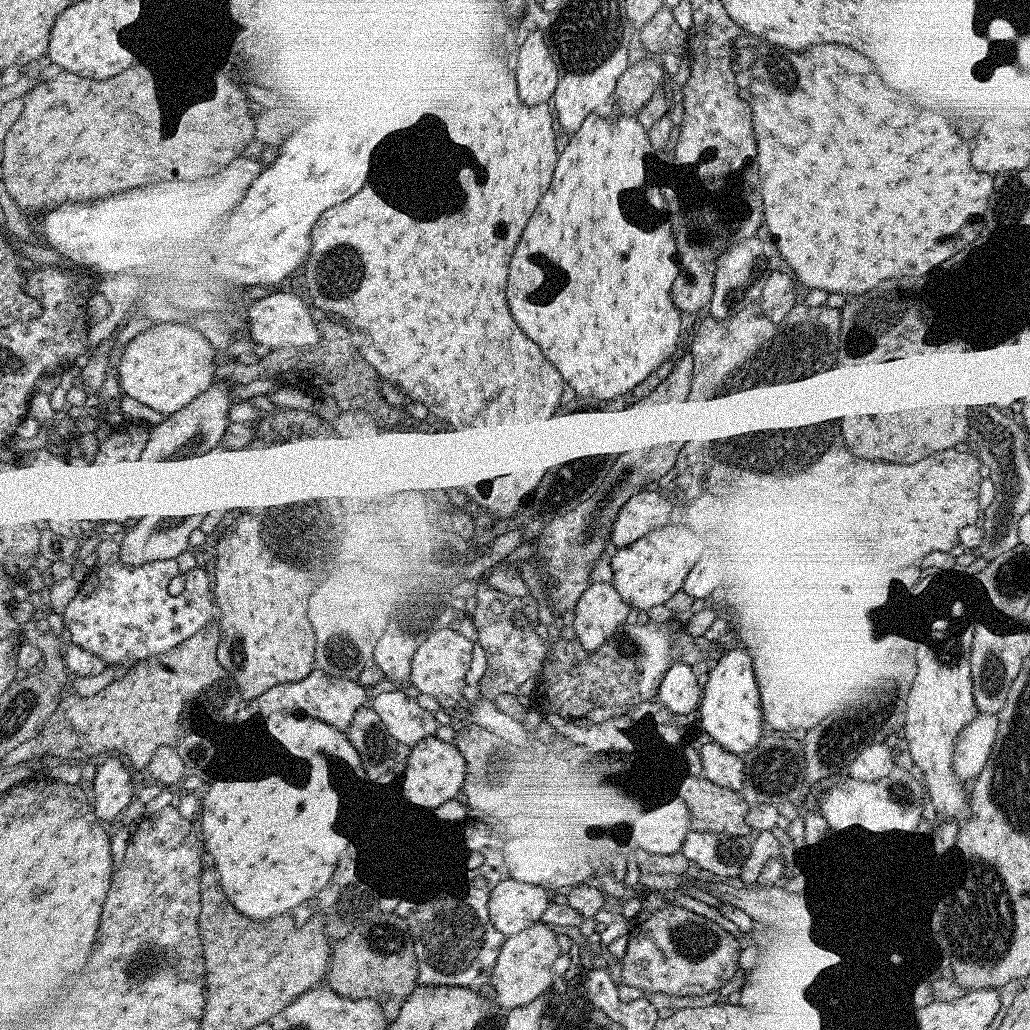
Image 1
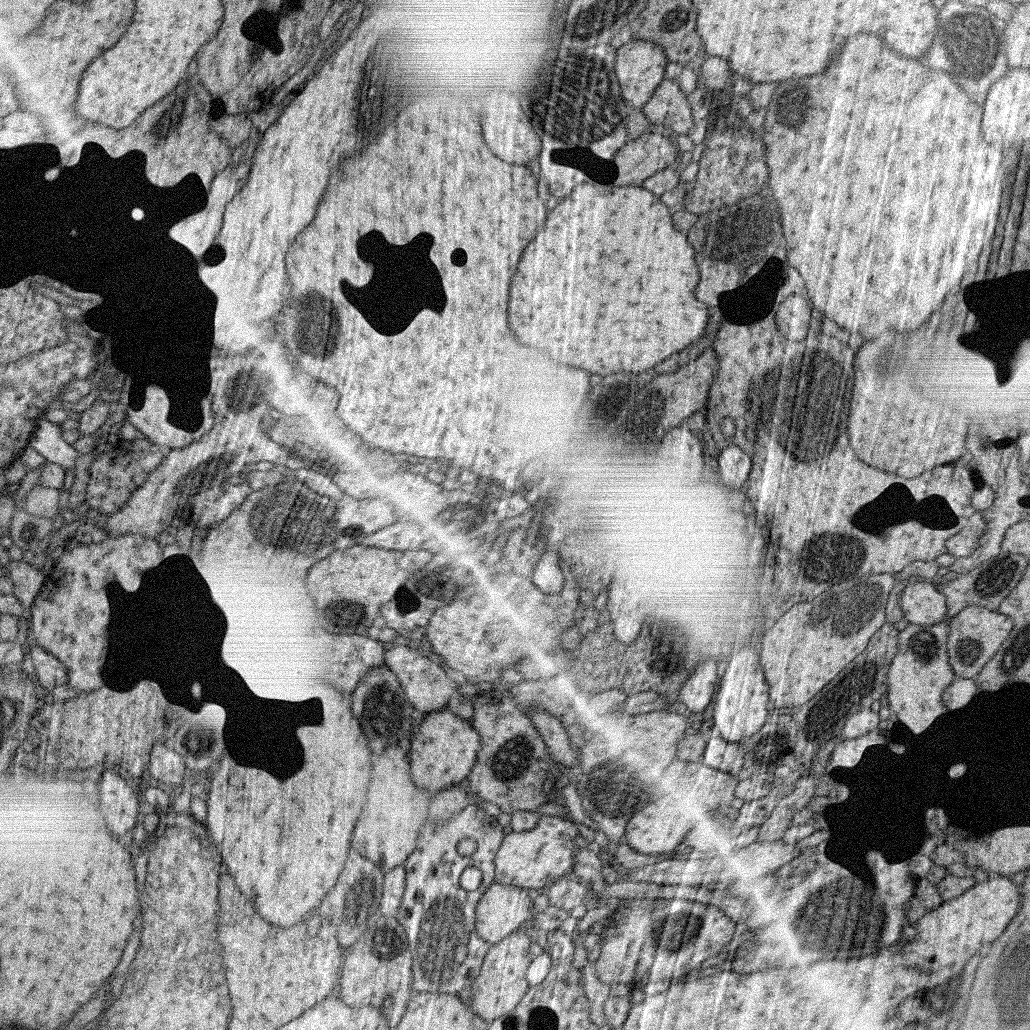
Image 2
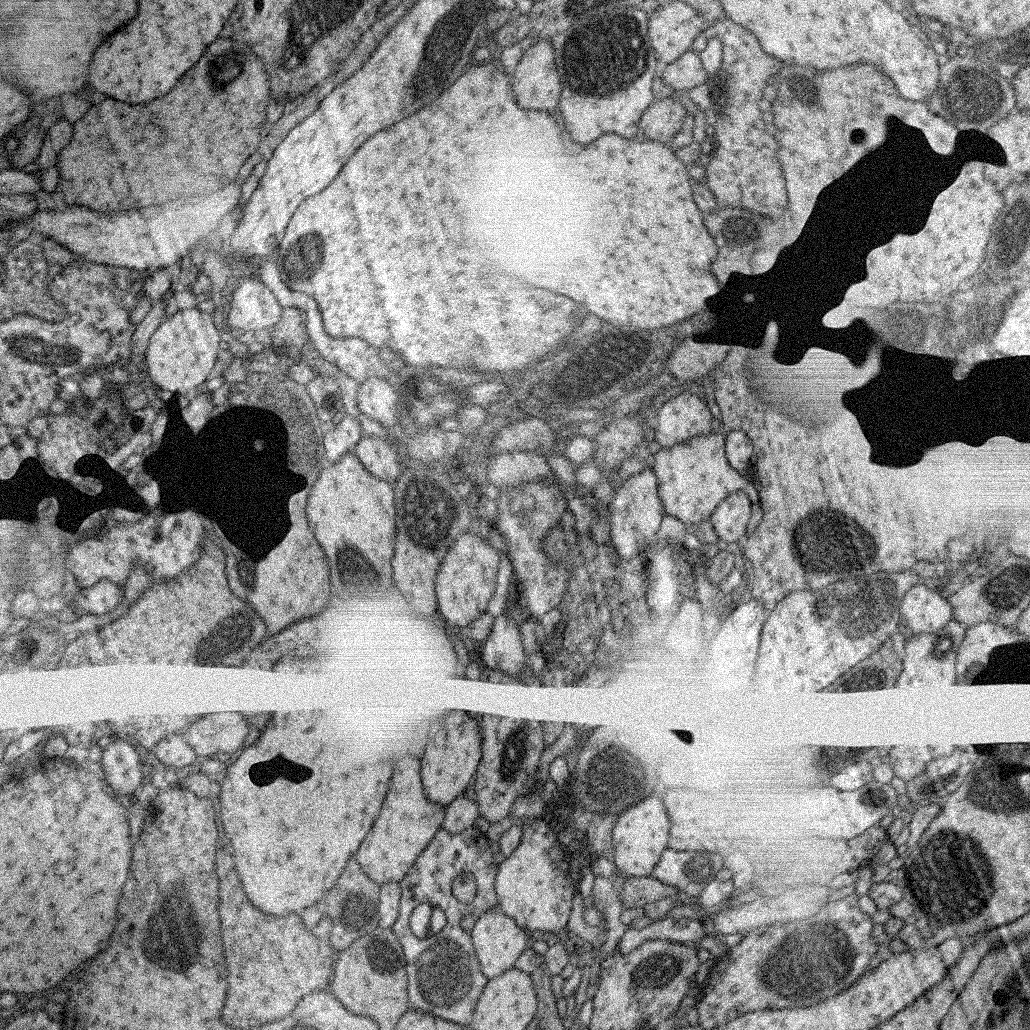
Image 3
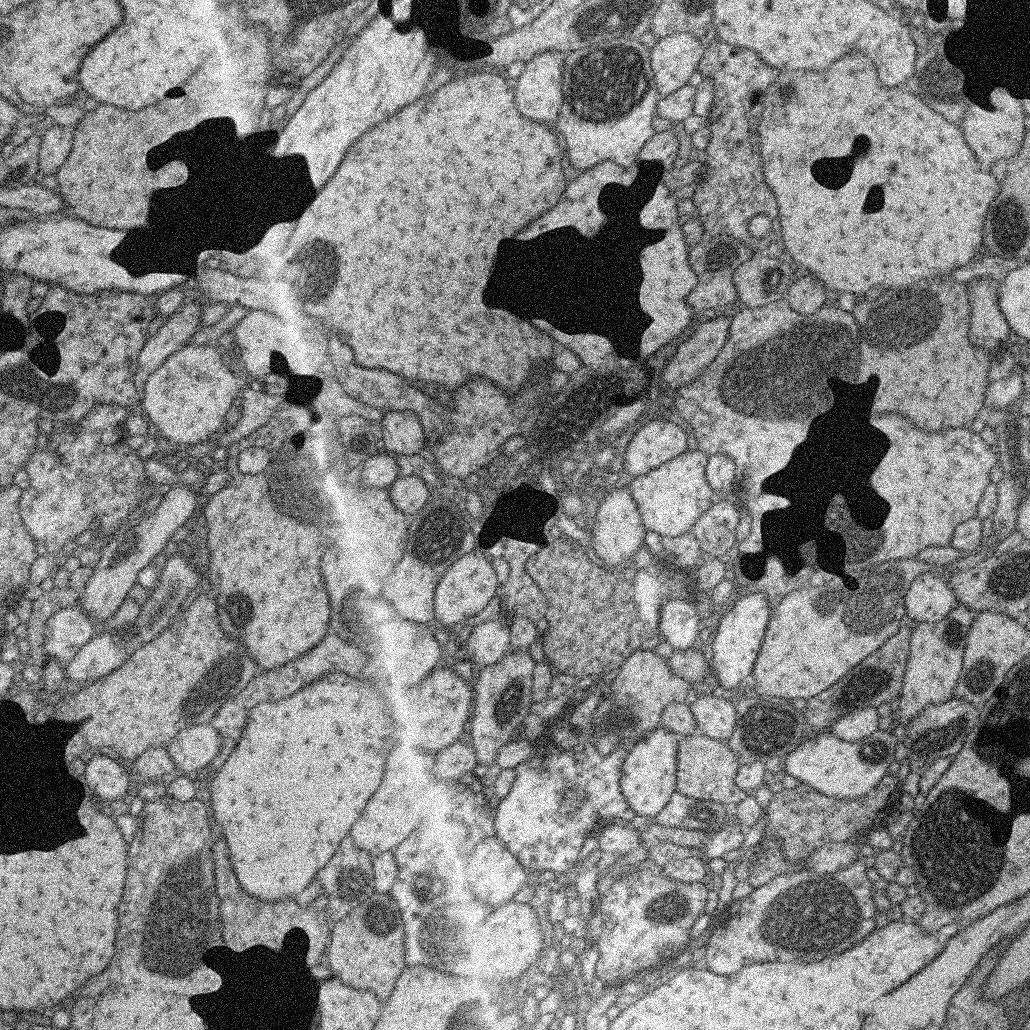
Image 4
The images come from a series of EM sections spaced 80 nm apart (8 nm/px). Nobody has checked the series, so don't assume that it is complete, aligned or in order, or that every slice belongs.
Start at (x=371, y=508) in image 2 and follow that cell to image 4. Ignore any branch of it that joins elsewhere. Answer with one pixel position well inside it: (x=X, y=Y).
(x=379, y=471)

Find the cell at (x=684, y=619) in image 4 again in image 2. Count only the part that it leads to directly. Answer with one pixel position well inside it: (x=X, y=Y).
(x=699, y=691)

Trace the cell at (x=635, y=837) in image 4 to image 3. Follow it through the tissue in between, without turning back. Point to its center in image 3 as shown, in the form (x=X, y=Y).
(x=609, y=902)

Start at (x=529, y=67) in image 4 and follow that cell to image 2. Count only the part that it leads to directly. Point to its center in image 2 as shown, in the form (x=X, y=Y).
(x=508, y=134)

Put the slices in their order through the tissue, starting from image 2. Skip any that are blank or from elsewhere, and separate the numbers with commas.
2, 1, 3, 4

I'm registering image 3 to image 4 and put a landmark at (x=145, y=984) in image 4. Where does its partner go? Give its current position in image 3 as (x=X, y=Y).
(x=143, y=970)

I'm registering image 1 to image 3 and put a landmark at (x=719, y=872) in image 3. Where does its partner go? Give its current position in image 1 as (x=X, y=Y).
(x=748, y=859)

